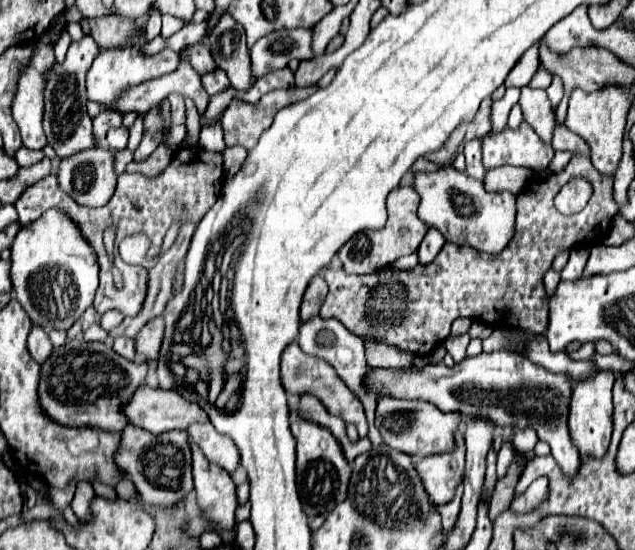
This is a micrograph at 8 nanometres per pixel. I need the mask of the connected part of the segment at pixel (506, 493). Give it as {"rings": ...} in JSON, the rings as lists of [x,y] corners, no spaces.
{"rings":[[[515,458],[511,462],[511,468],[507,470],[507,474],[497,480],[497,486],[495,486],[495,492],[491,498],[491,506],[489,506],[489,518],[491,520],[495,520],[503,512],[503,508],[507,508],[511,504],[519,474],[521,474],[521,462]]]}

